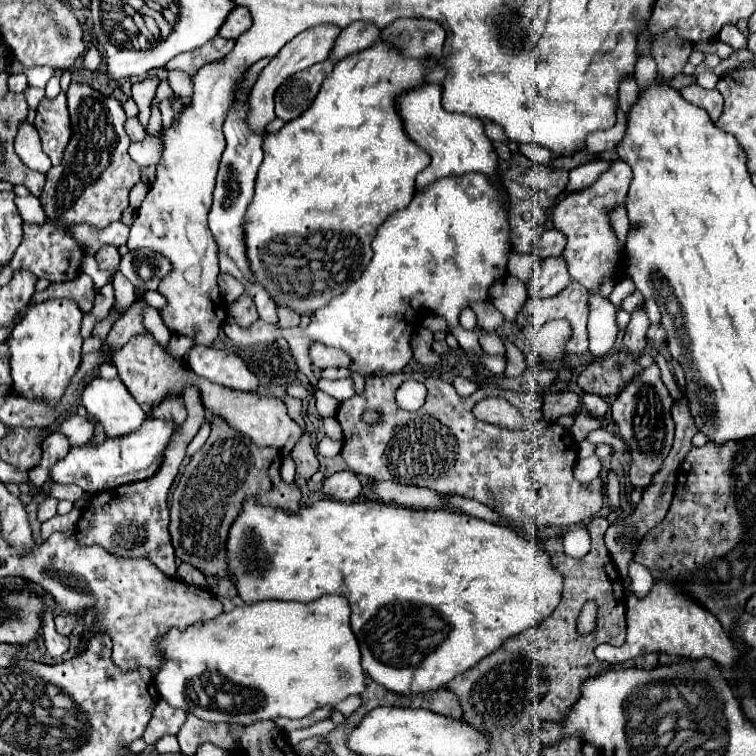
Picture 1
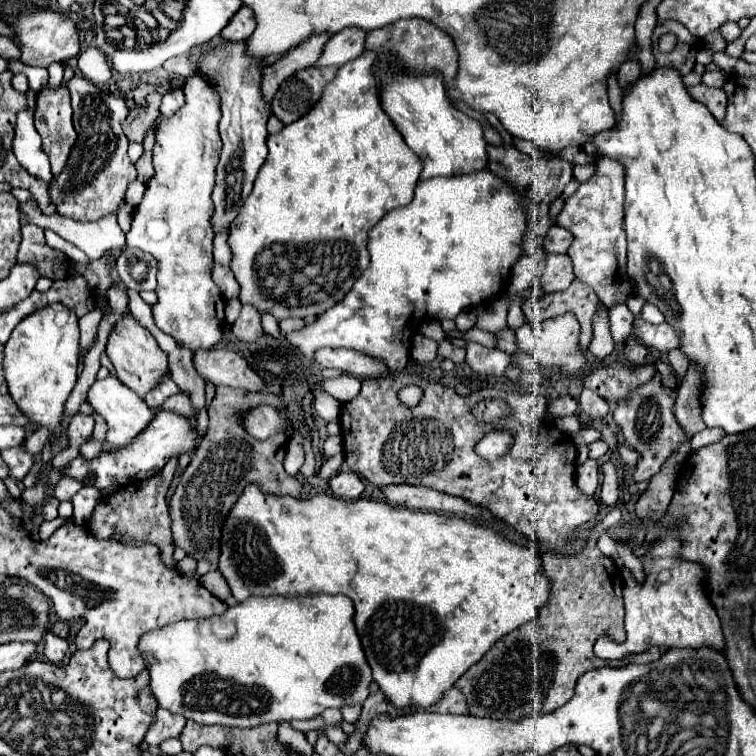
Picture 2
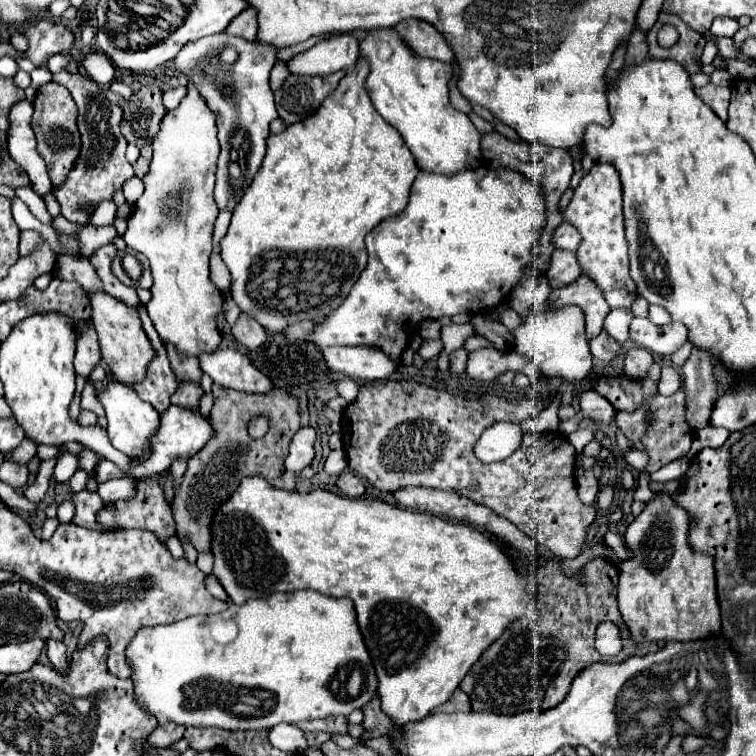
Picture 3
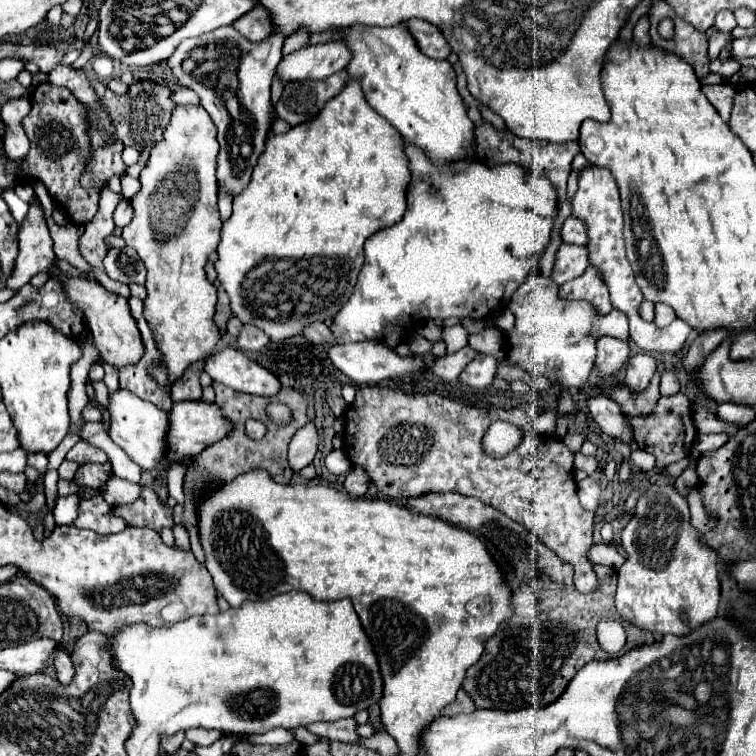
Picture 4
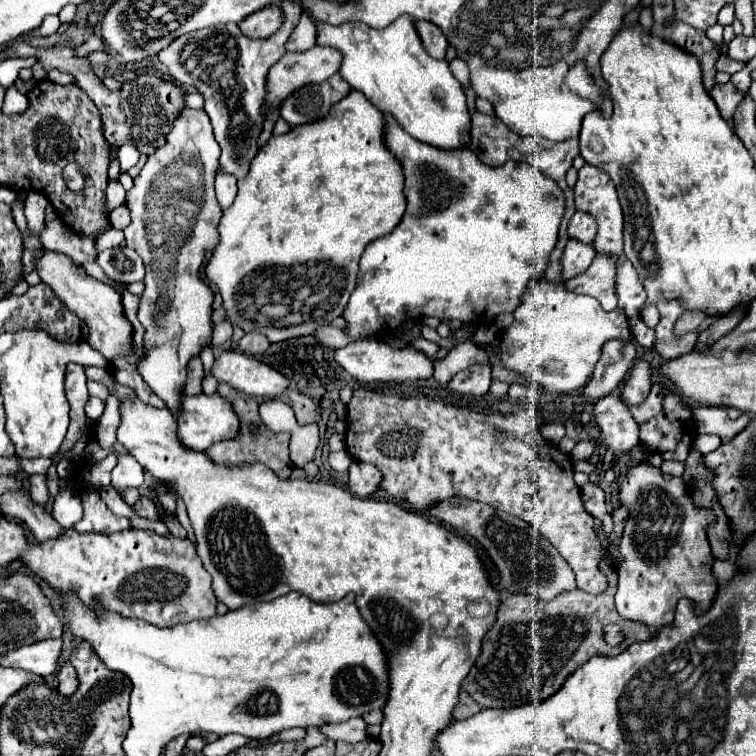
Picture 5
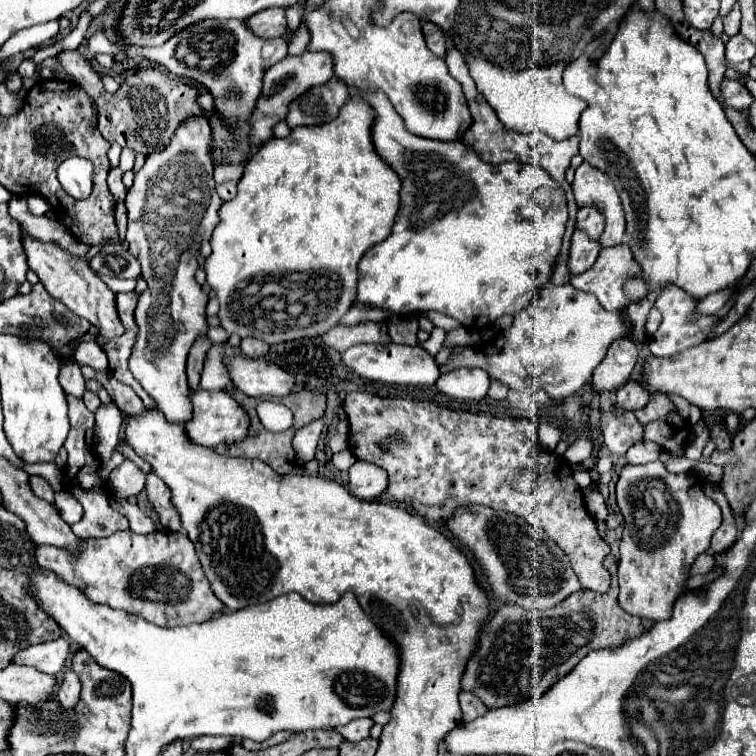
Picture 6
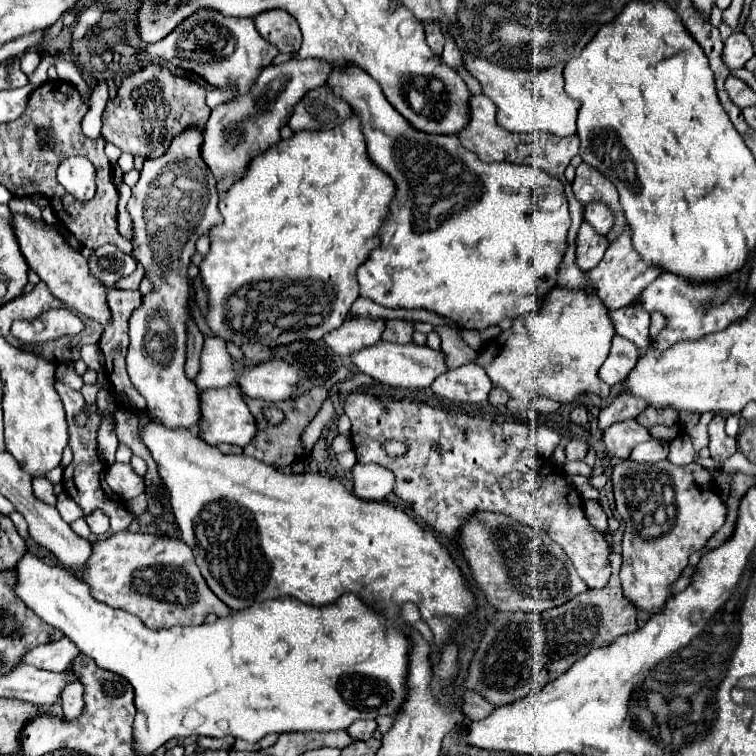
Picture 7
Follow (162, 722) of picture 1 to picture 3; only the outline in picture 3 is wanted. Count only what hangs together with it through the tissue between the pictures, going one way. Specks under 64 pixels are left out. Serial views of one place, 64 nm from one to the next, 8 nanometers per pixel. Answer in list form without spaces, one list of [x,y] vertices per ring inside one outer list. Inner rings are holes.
[[[160,724],[148,736],[148,744],[152,748],[168,748],[176,740],[180,740],[182,734],[184,734],[184,726],[178,726],[178,724]]]

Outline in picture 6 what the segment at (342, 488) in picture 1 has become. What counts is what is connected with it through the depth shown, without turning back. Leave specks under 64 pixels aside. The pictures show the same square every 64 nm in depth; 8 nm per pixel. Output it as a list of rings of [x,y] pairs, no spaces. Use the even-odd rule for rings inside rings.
[[[354,462],[350,472],[350,492],[358,498],[364,500],[374,500],[376,496],[380,496],[386,486],[388,486],[388,476],[386,472],[370,462]]]

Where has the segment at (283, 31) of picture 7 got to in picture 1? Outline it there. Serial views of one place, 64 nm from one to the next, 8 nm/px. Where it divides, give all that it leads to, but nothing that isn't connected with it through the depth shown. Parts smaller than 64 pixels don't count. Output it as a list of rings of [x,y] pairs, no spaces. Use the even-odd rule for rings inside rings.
[[[236,6],[236,8],[232,8],[232,12],[228,14],[228,20],[220,26],[220,36],[222,38],[232,38],[232,40],[236,40],[242,32],[246,32],[248,28],[252,26],[252,20],[250,20],[250,12],[248,12],[248,8],[244,8],[244,6]]]

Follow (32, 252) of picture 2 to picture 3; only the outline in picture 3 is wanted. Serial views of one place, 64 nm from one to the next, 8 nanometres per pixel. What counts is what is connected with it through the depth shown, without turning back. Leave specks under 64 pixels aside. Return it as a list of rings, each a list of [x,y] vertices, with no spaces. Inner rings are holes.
[[[22,230],[22,238],[20,238],[20,256],[28,256],[30,252],[36,250],[36,246],[40,244],[40,234],[36,230]]]

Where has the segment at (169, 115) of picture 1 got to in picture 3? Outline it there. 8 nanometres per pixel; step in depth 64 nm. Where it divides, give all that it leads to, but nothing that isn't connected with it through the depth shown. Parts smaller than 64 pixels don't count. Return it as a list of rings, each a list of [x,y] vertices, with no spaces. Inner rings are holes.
[[[179,87],[163,93],[163,103],[168,111],[175,109],[186,95],[186,87]]]

